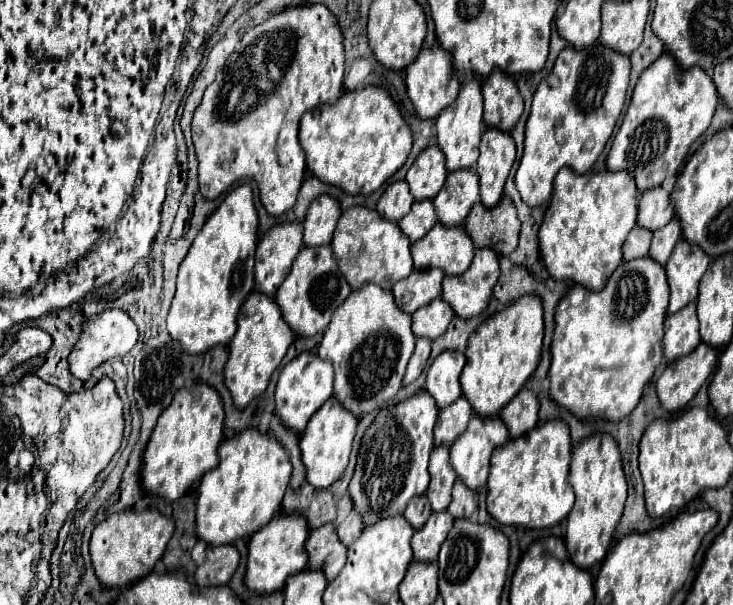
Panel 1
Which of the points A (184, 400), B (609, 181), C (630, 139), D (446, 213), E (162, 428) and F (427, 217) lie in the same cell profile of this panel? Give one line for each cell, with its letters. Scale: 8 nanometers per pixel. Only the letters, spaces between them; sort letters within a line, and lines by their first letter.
A E
B
C
D
F

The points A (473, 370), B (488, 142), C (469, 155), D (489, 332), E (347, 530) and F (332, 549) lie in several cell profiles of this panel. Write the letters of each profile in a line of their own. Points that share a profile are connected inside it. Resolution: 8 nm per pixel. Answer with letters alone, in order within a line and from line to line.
A D
B
C
E
F

